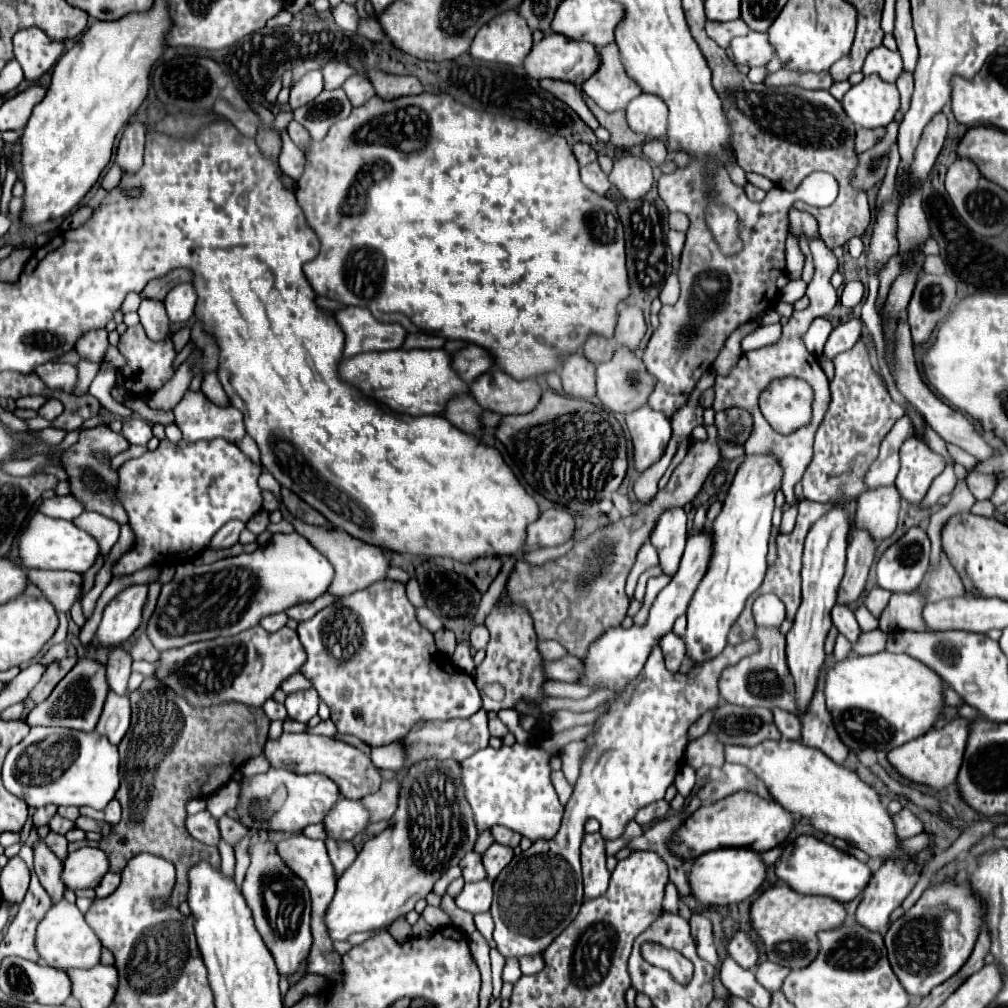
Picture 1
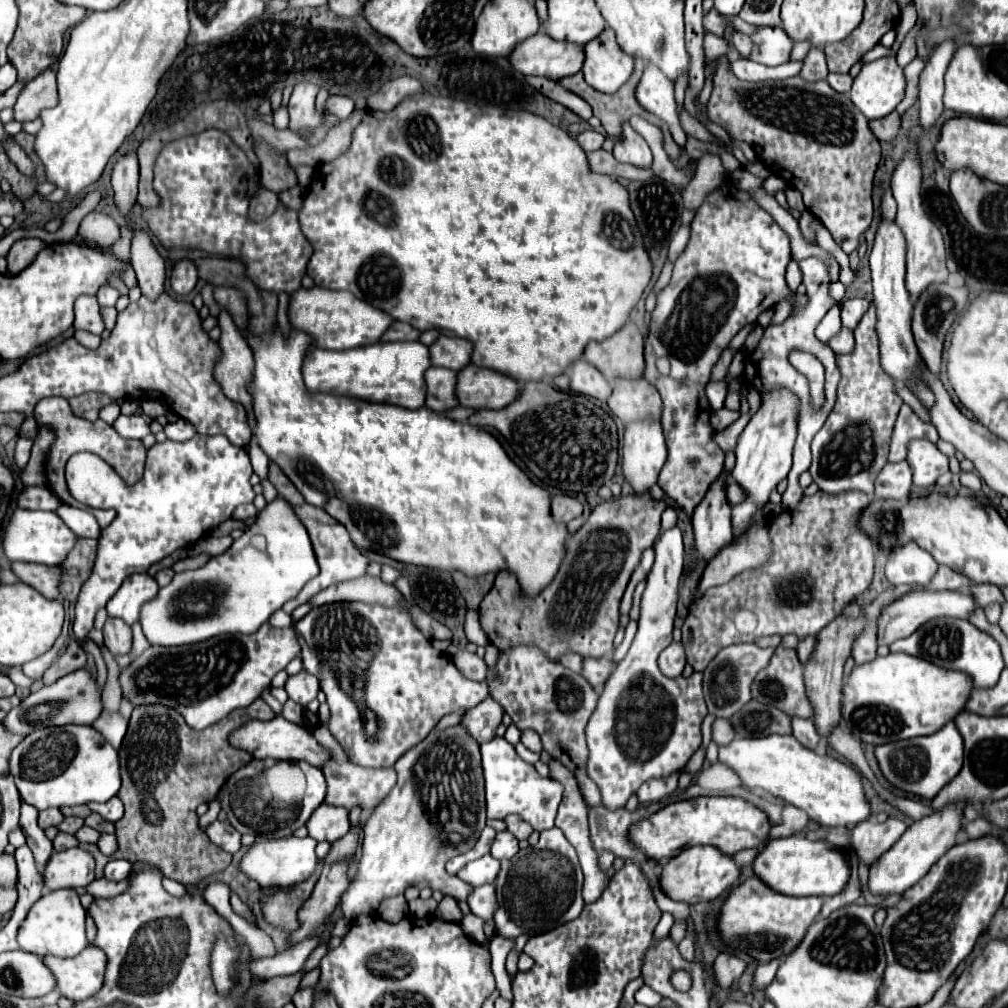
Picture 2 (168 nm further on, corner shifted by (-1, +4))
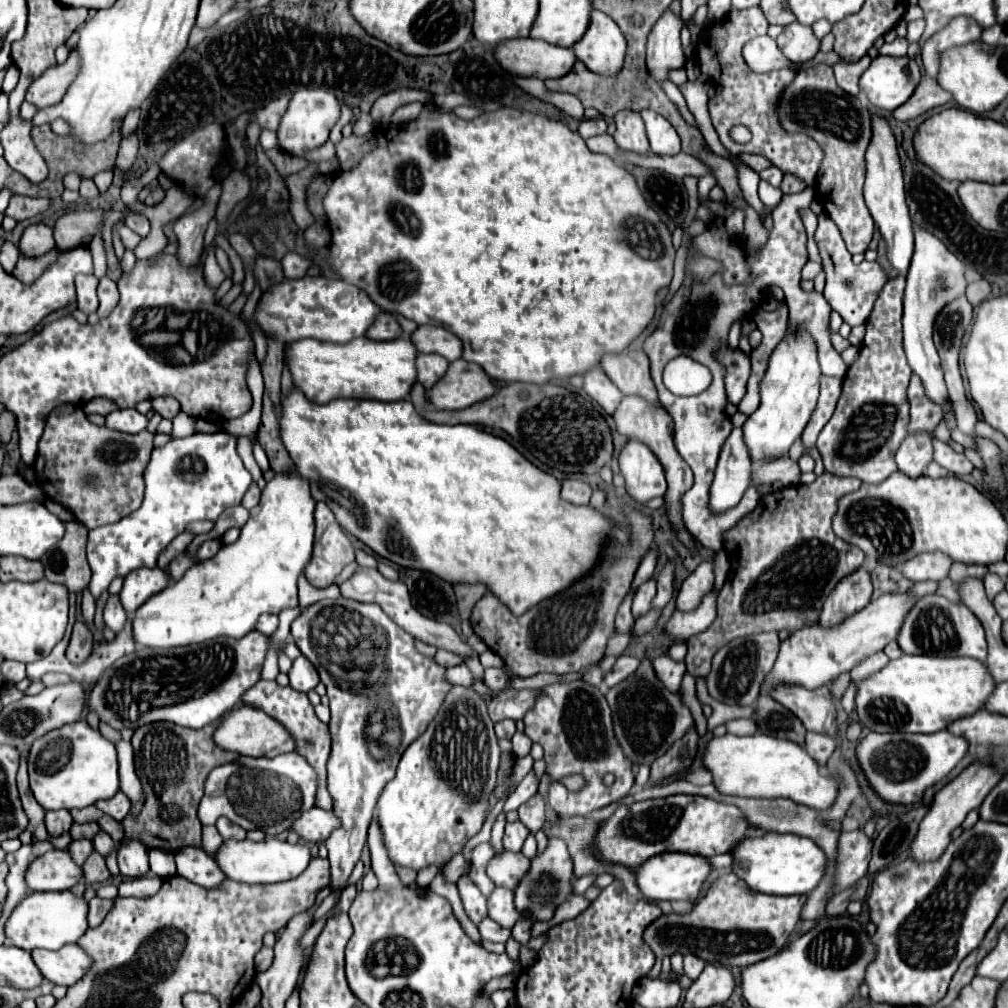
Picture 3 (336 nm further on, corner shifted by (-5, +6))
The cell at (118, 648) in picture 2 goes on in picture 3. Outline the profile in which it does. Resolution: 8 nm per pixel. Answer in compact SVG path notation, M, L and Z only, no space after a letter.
M109 595L107 599L107 605L105 605L105 611L103 611L103 617L105 617L105 623L117 633L121 631L121 627L125 625L127 621L127 615L125 615L125 609L119 601L119 595Z

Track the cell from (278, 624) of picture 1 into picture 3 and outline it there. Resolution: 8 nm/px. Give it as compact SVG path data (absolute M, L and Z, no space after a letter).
M261 615L259 617L259 621L257 621L257 625L255 625L255 629L259 631L259 633L265 633L265 635L271 635L275 629L277 629L277 615Z

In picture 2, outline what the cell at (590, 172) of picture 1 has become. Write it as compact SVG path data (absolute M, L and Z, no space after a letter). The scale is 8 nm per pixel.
M603 149L587 153L587 159L589 159L589 169L593 173L603 173L603 175L609 175L613 179L623 177L629 181L637 181L637 179L649 179L651 177L651 171L633 169L631 165L619 163L619 161L615 161L615 157L611 153L607 153Z

